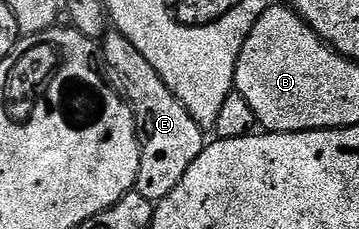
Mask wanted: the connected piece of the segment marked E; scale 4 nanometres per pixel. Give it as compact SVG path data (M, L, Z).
M109 31L104 34L102 61L110 73L110 68L112 68L111 76L115 78L118 85L118 80L120 80L119 88L126 94L126 100L132 107L132 114L136 116L136 128L140 135L140 166L138 167L135 192L146 195L146 199L150 199L153 203L159 203L163 197L170 195L170 191L174 191L174 187L178 187L182 175L186 175L186 171L190 171L190 163L194 163L194 159L198 159L198 155L202 155L206 144L205 130L201 129L197 121L192 118L188 108L172 94L170 87L166 87L166 83L162 83L162 75L158 75L158 71L154 71L154 67L150 67L150 63L146 63L142 51L138 51L138 47L134 47L134 43L127 41L120 32Z

